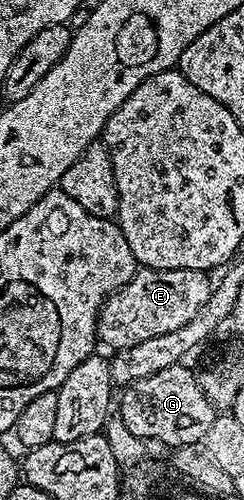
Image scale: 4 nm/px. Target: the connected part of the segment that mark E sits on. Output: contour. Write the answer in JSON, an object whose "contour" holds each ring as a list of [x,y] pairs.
{"contour":[[[138,267],[137,273],[119,289],[113,292],[101,307],[97,316],[97,340],[105,343],[112,350],[139,346],[139,342],[147,342],[147,338],[159,338],[159,334],[171,334],[171,330],[179,330],[179,326],[187,326],[199,310],[207,303],[211,291],[210,277],[199,270],[163,270],[162,268]]]}

